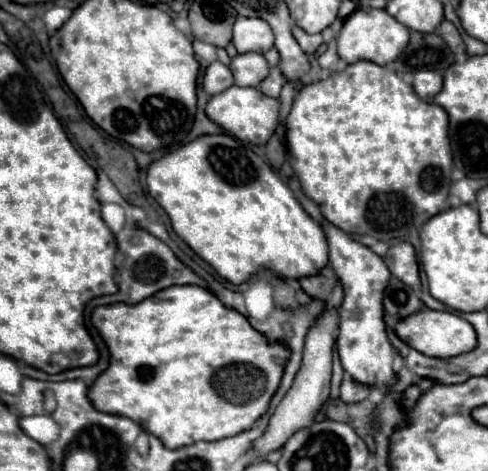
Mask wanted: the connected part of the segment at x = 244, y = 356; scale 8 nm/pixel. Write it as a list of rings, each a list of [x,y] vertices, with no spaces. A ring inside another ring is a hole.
[[[199,285],[167,287],[135,305],[115,303],[97,307],[91,323],[99,329],[111,351],[107,371],[89,389],[91,403],[103,413],[135,419],[169,449],[197,441],[219,441],[249,429],[267,413],[291,357],[289,347],[277,341],[271,343],[249,325],[245,315],[223,305],[211,291]]]

